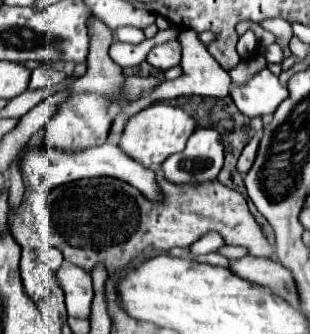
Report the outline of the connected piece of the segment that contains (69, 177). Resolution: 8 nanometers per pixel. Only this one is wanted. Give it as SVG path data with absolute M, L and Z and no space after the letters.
M121 133L110 134L105 145L89 147L89 149L83 149L77 153L65 153L61 149L45 149L45 145L39 145L39 147L25 145L17 159L19 169L23 173L25 187L29 187L31 191L37 191L37 193L49 193L51 189L55 189L59 185L65 185L65 183L71 183L77 179L85 179L85 177L115 177L115 179L127 181L133 187L137 187L147 199L159 201L161 191L157 189L157 179L159 179L157 173L151 169L145 169L141 163L137 163L137 161L129 159L125 153L121 153L118 146L120 135Z

